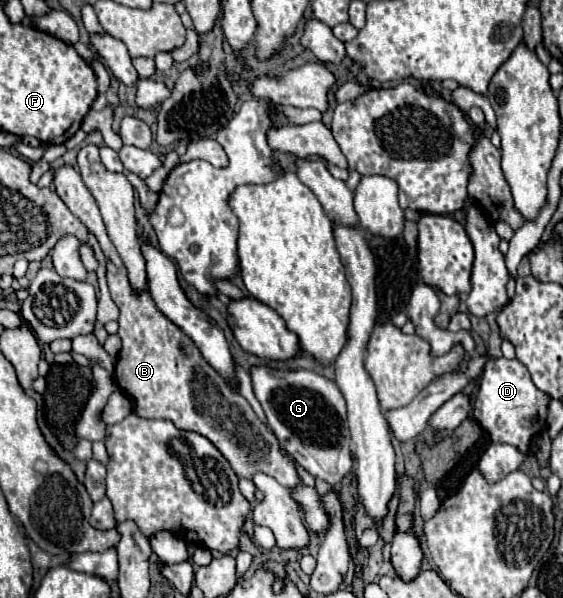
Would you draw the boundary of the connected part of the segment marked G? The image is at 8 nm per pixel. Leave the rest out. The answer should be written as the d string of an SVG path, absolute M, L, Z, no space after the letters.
M255 366L251 370L253 390L261 402L269 426L279 444L305 468L311 476L321 478L329 486L339 486L353 468L351 434L345 414L345 398L333 380L309 370L271 370Z

